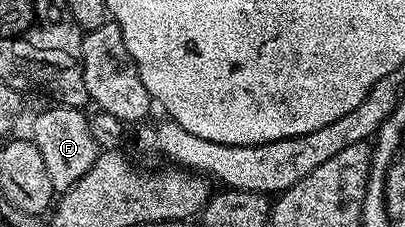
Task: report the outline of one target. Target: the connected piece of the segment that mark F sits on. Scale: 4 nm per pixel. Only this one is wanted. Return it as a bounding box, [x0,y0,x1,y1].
[31,106,99,193]

